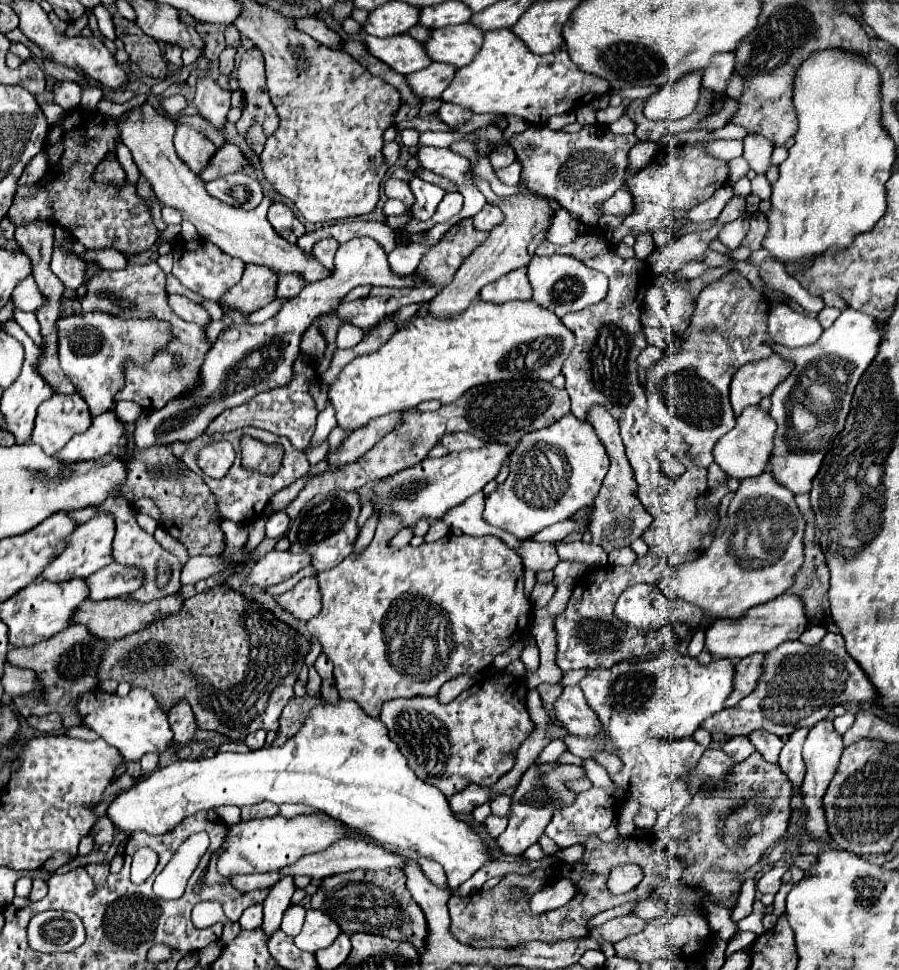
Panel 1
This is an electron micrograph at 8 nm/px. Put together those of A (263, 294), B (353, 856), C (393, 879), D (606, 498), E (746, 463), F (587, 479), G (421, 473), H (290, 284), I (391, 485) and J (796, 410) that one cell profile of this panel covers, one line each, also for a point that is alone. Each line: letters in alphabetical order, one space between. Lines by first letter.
A
B
C
D
E
F
G I
H
J

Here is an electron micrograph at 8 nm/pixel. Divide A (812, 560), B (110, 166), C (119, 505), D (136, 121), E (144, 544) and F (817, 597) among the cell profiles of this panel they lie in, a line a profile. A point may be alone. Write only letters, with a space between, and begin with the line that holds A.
A F
B
C E
D

